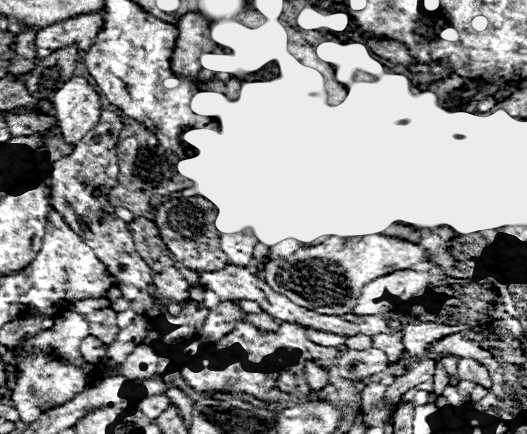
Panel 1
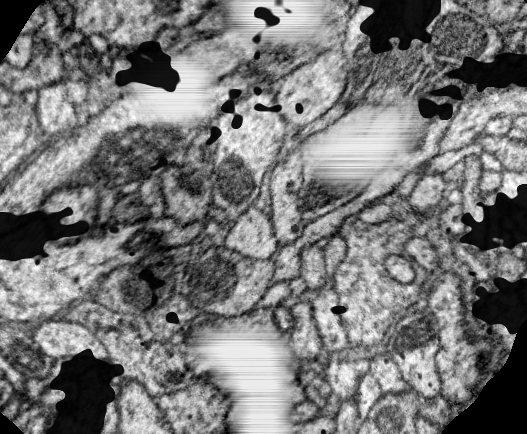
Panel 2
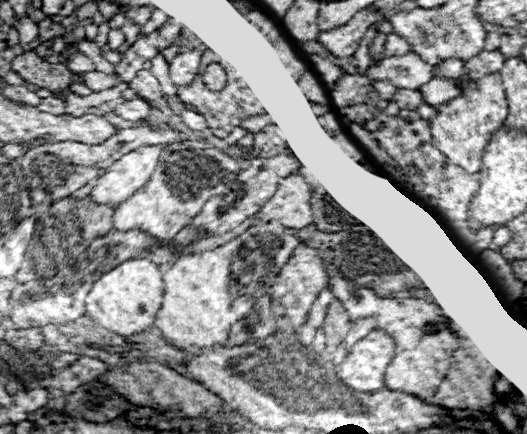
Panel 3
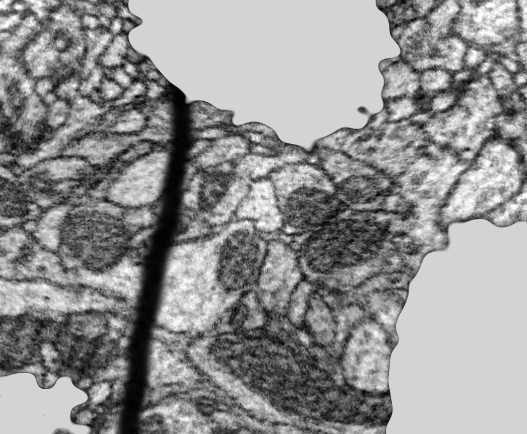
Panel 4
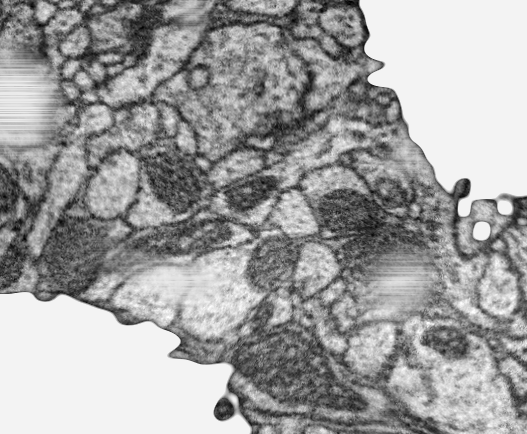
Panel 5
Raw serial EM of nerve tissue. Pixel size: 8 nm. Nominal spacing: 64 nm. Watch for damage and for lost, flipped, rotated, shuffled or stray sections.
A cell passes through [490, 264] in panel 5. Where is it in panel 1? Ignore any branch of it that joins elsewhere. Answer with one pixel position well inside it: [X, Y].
[78, 106]

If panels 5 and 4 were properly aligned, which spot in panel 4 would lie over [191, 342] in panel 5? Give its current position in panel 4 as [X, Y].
[167, 335]

